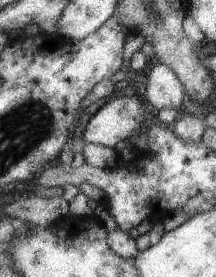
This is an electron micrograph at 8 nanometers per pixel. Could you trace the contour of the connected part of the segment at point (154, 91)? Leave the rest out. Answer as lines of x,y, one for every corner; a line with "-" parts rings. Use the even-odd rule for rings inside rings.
162,63
151,69
144,96
157,110
176,109
181,113
185,91
173,69

